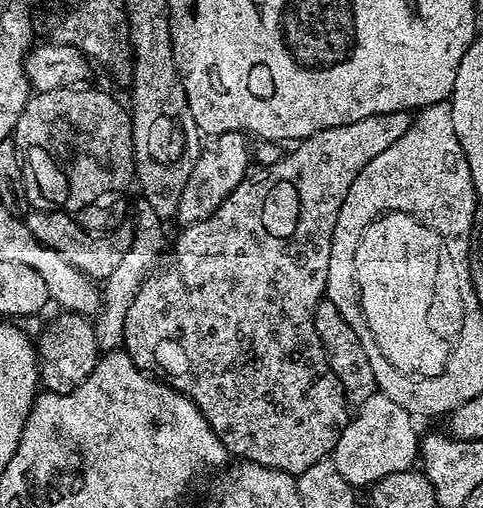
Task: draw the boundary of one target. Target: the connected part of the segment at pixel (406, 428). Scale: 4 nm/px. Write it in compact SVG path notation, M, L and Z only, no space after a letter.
M376 392L369 396L350 415L333 451L337 472L356 488L370 488L374 482L393 472L405 472L416 465L419 456L420 435L415 435L416 419L401 404L393 404L389 396Z

